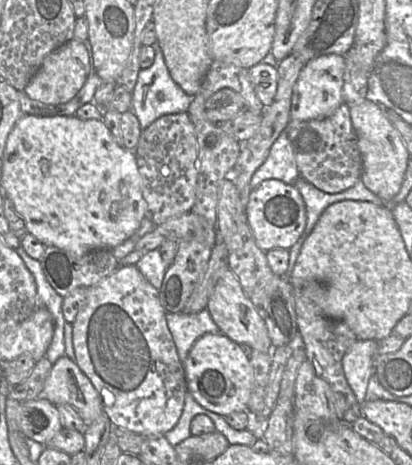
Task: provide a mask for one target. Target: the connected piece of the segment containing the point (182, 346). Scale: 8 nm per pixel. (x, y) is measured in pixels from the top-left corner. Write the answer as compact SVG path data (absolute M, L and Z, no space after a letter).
M207 308L197 313L166 313L166 321L182 363L201 336L222 333Z

